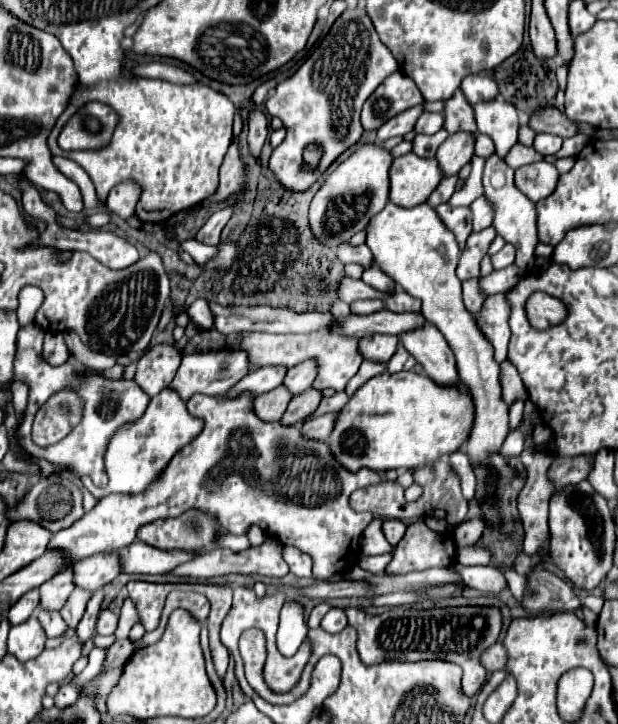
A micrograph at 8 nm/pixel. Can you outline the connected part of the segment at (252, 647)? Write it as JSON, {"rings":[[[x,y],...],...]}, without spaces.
{"rings":[[[246,630],[246,634],[242,634],[240,654],[244,660],[244,668],[246,668],[246,678],[262,698],[268,698],[268,702],[276,704],[278,700],[282,700],[288,694],[288,692],[284,692],[284,694],[274,692],[264,682],[262,670],[264,670],[264,662],[266,662],[266,640],[260,630]]]}

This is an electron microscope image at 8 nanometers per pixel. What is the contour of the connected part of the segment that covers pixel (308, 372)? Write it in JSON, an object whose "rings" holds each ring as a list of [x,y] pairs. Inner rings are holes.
{"rings":[[[302,362],[302,366],[294,366],[286,372],[282,384],[288,388],[292,396],[298,396],[304,390],[308,390],[312,382],[314,382],[314,362]]]}

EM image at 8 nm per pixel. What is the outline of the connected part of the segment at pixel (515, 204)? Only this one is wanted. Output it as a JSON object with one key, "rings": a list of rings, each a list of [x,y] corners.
{"rings":[[[490,156],[486,160],[484,176],[484,198],[492,204],[494,208],[494,218],[492,226],[496,232],[510,244],[516,246],[516,266],[522,266],[522,270],[532,270],[534,268],[534,248],[538,244],[538,234],[536,234],[536,206],[514,186],[514,170],[500,158],[500,156]]]}

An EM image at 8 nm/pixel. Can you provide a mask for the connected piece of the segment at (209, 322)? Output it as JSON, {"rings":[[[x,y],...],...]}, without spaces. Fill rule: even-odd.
{"rings":[[[206,300],[192,302],[192,306],[186,312],[188,312],[190,320],[196,322],[198,326],[202,326],[204,330],[210,330],[214,326],[214,318],[212,318],[212,312],[210,312],[210,306]]]}

